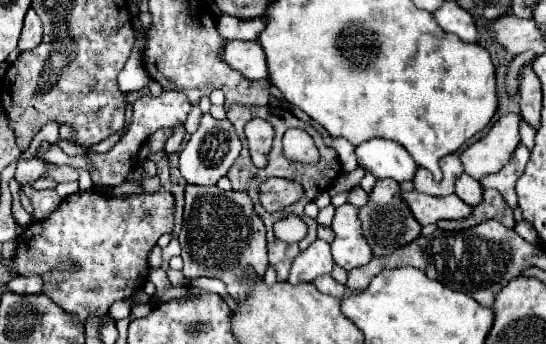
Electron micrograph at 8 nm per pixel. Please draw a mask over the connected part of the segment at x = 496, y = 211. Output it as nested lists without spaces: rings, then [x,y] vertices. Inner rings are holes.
[[[484,189],[484,201],[472,209],[472,215],[460,221],[440,221],[436,223],[440,229],[448,229],[448,231],[460,231],[460,229],[468,229],[468,227],[476,227],[482,221],[488,219],[496,219],[500,221],[504,227],[514,227],[514,217],[512,217],[512,209],[508,207],[508,203],[504,203],[504,197],[492,189]]]

